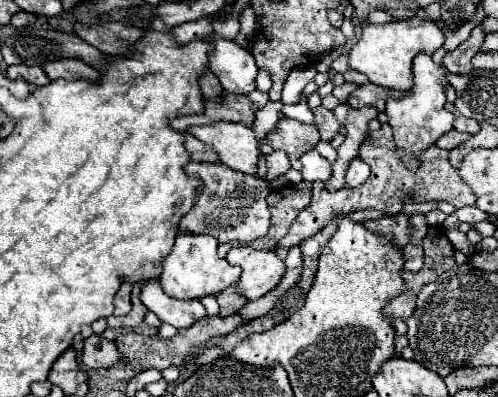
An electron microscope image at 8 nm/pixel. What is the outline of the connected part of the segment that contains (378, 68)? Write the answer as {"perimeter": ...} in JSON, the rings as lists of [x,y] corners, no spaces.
{"perimeter":[[[410,17],[404,21],[394,21],[384,25],[368,25],[364,27],[360,41],[352,47],[348,65],[354,71],[364,73],[368,81],[374,85],[394,91],[408,91],[412,87],[412,59],[420,51],[432,55],[442,45],[444,45],[444,33],[430,19]]]}

